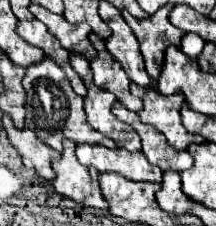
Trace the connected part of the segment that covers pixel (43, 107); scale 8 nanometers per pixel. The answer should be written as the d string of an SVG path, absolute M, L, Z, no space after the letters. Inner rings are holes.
M45 57L43 61L27 67L27 73L23 77L23 87L25 87L25 95L27 95L25 127L35 131L35 135L39 135L39 139L43 139L43 143L47 143L51 149L61 153L63 139L71 139L75 143L99 143L105 147L115 147L115 143L111 139L107 139L105 135L101 135L99 131L89 127L89 123L85 121L83 99L73 93L65 73L53 59Z

